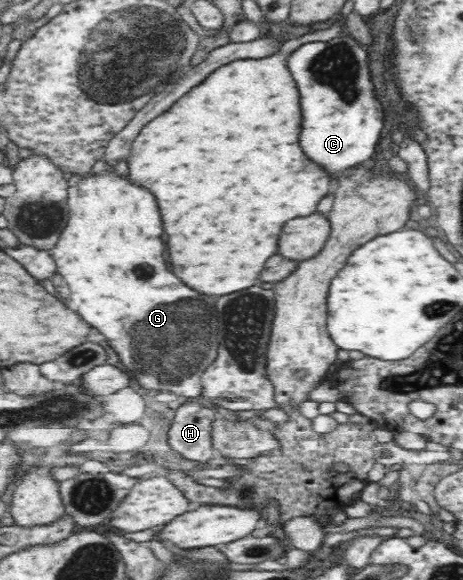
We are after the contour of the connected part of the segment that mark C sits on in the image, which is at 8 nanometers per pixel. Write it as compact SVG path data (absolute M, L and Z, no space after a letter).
M342 34L330 41L305 43L293 51L286 62L301 93L303 121L307 121L307 131L303 131L303 149L307 149L307 157L311 157L311 161L319 161L319 165L327 165L327 171L335 173L335 179L345 171L367 163L374 155L377 139L383 131L383 109L373 95L365 47L350 35Z

